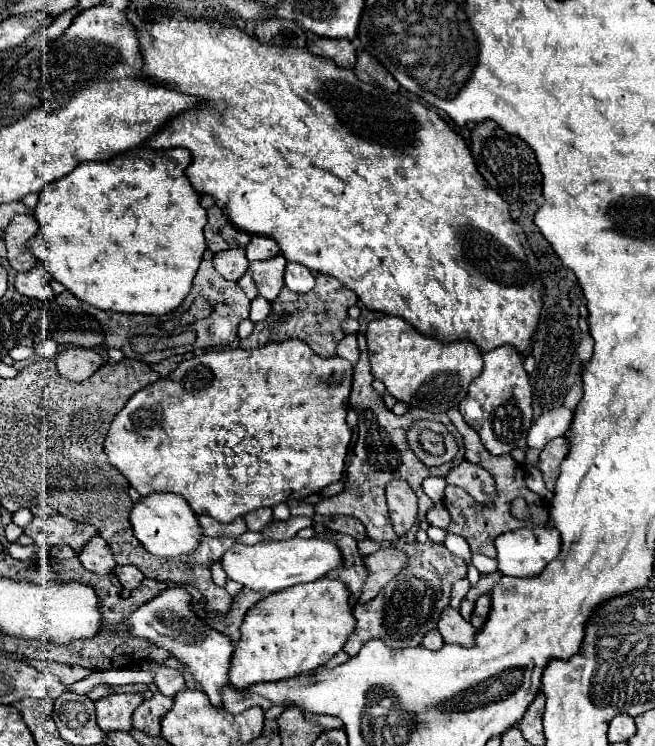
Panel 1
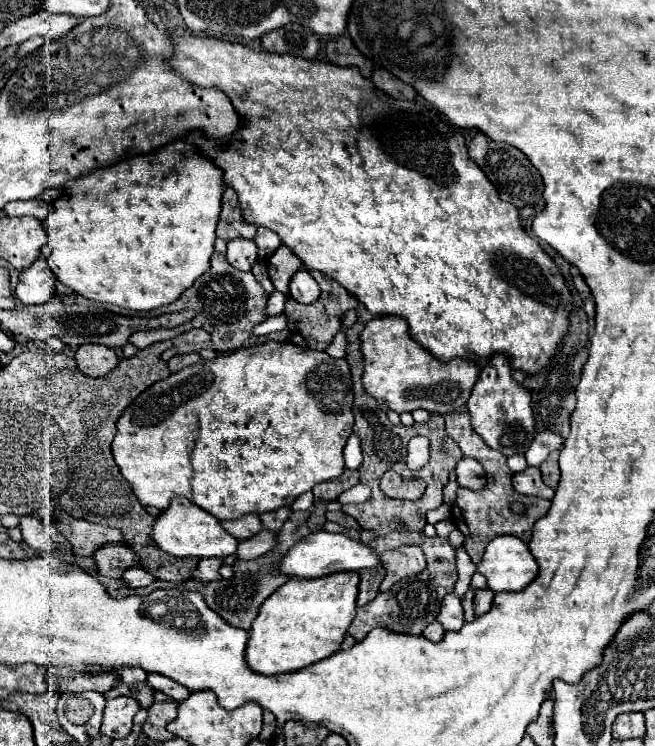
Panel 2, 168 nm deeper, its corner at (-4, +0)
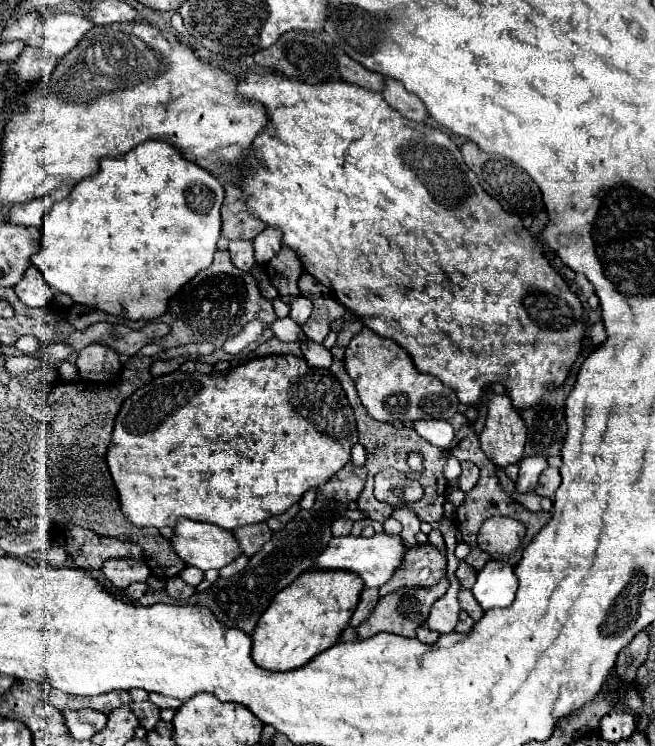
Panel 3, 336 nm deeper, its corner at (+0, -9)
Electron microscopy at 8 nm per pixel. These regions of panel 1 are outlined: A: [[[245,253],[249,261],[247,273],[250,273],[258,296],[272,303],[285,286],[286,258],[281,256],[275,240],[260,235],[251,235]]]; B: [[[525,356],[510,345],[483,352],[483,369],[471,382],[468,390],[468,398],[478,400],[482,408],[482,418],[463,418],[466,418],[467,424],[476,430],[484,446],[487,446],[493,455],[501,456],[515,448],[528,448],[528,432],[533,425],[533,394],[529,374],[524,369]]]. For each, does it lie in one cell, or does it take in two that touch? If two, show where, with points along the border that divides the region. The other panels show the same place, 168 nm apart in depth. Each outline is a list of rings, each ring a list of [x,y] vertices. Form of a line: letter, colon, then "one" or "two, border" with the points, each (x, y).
A: two, border (280, 255), (264, 259), (249, 262)
B: one

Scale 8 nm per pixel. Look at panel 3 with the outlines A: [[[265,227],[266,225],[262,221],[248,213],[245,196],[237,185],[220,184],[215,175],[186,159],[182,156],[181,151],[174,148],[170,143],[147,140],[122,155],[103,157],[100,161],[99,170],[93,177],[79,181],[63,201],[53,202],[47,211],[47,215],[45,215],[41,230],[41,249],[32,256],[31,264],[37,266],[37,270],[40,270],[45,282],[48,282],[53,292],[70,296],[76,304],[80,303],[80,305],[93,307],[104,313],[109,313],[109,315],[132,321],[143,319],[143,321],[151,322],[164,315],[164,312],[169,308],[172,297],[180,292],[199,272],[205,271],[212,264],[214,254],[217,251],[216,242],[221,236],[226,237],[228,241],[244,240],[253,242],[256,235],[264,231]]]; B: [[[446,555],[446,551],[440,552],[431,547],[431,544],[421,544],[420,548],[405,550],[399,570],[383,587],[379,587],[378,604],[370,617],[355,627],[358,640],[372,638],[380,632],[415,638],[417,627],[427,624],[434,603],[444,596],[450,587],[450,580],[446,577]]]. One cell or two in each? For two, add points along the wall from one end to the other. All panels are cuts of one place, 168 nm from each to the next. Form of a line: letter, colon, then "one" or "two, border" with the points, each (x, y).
A: two, border (223, 184), (224, 197), (220, 207), (221, 235)
B: two, border (445, 577), (432, 586), (403, 586), (380, 596)

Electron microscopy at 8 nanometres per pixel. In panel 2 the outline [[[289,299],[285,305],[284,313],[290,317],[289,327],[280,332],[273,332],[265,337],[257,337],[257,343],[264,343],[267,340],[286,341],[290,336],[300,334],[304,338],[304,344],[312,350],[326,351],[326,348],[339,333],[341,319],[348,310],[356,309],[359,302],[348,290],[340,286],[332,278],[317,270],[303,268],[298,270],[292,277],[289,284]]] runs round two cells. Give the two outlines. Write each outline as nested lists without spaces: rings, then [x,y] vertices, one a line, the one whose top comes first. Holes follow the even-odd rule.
[[[307,269],[298,270],[289,284],[289,299],[299,304],[310,305],[318,300],[321,294],[317,280],[314,280]]]
[[[309,270],[309,274],[317,280],[317,284],[321,290],[321,294],[316,300],[310,305],[299,304],[296,301],[289,301],[285,305],[284,313],[290,317],[289,327],[280,332],[273,332],[265,337],[257,337],[255,341],[257,343],[264,343],[267,340],[286,341],[286,338],[290,340],[290,336],[294,334],[300,334],[304,338],[304,344],[312,350],[326,351],[326,348],[339,333],[341,327],[341,319],[343,319],[344,313],[348,310],[356,309],[359,302],[355,296],[352,296],[348,290],[345,290],[343,286],[340,286],[338,282],[335,282],[332,278],[322,274],[317,270]]]

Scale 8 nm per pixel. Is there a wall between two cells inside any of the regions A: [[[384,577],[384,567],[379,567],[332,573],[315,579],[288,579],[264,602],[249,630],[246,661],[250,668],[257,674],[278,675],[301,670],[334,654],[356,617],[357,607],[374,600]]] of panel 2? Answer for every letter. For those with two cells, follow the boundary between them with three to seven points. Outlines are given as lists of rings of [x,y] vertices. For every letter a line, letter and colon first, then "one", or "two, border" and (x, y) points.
A: two, border (359, 572), (358, 589), (358, 605)

